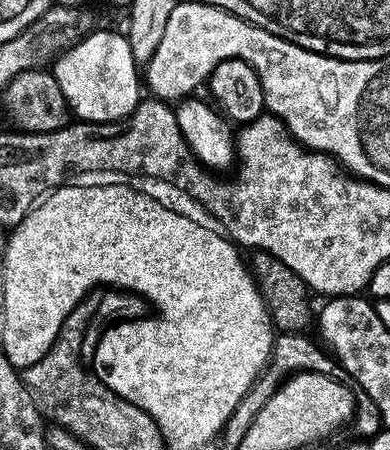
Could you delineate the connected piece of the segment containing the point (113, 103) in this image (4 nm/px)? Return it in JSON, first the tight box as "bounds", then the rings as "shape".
{"bounds":[51,30,141,123],"shape":[[[107,30],[88,33],[51,66],[68,108],[76,119],[84,123],[124,121],[141,101],[141,80],[137,78],[139,68],[132,56],[132,47],[127,38],[114,30]]]}

